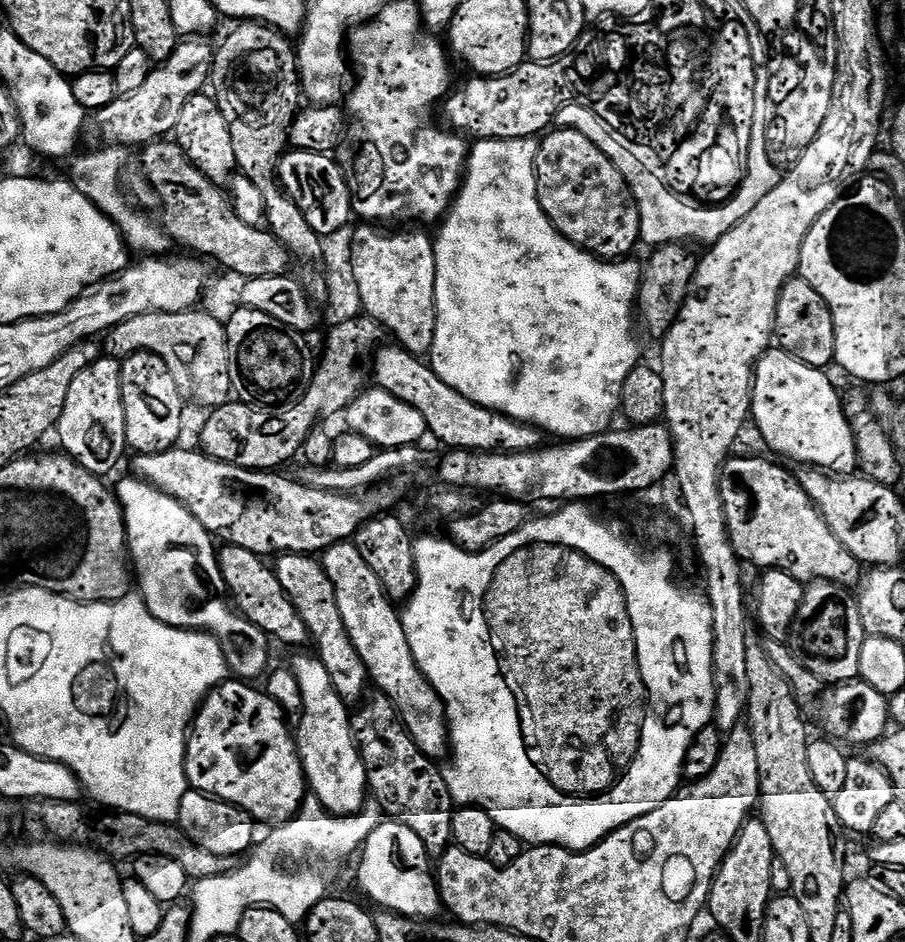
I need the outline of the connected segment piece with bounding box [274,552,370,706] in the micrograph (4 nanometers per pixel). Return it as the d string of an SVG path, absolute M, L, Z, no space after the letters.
M285 552L275 557L274 571L278 582L282 582L282 590L286 590L286 598L302 614L311 643L316 643L314 654L326 666L338 698L349 706L359 705L365 699L364 691L370 688L370 677L358 650L354 650L354 642L350 642L350 634L338 611L338 598L334 598L334 582L325 574L323 563L312 554Z

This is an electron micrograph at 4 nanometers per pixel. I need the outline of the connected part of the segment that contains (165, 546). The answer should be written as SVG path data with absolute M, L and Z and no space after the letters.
M139 478L131 479L122 481L118 486L115 485L114 491L116 499L120 501L120 509L124 512L130 564L134 569L135 579L136 576L140 579L138 592L144 597L144 605L148 607L150 614L163 624L168 624L172 628L206 632L216 637L228 663L229 673L235 679L241 682L256 682L260 675L261 679L270 668L268 665L270 637L261 628L245 620L226 599L218 548L213 537L202 526L202 522L198 522L198 518L194 518L194 514L190 514L190 510L186 510L186 506L182 506L174 497L159 492L153 484L145 484Z

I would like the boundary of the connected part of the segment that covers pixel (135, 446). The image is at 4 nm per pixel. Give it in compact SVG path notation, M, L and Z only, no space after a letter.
M135 352L123 357L120 366L122 406L126 414L126 438L133 453L149 456L165 452L181 443L186 401L178 394L178 386L166 362L149 352Z

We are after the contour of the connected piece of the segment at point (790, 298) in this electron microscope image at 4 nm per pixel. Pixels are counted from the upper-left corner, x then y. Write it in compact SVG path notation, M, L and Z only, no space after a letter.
M793 278L786 282L782 294L778 298L776 310L775 339L779 347L790 353L794 358L806 362L806 366L824 370L831 365L836 358L836 339L834 338L834 318L830 314L830 306L810 286L810 282Z

